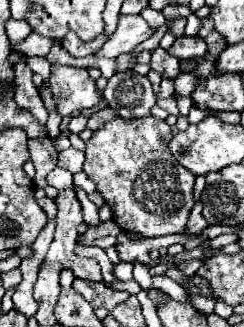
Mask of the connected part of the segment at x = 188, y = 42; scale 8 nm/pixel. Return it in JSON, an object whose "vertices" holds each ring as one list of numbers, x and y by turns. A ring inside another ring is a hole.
{"vertices":[[196,36,192,38,176,38,176,42,168,48,168,54,178,58,178,60,188,60,192,56,202,56,206,52,206,46,202,40,196,40]]}

